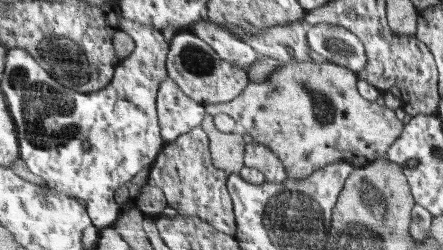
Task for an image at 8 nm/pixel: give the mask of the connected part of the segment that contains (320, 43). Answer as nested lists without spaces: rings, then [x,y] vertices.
[[[321,23],[308,27],[308,44],[327,61],[359,73],[368,65],[368,52],[361,38],[344,26]]]

